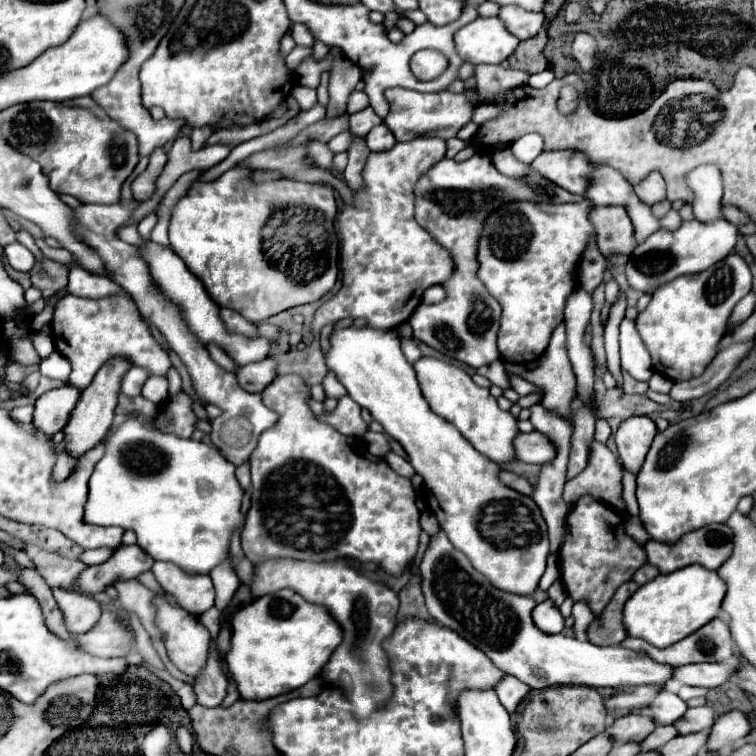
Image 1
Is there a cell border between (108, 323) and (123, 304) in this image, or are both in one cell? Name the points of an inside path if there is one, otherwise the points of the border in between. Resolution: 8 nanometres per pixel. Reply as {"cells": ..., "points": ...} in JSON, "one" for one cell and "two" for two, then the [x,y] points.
{"cells":"one","points":[[119,315]]}

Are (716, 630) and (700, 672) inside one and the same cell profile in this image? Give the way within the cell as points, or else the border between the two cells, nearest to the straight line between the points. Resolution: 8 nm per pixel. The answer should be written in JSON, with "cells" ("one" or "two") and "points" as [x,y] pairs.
{"cells":"two","points":[[674,668],[680,667],[681,665],[695,663],[718,663],[733,661]]}

